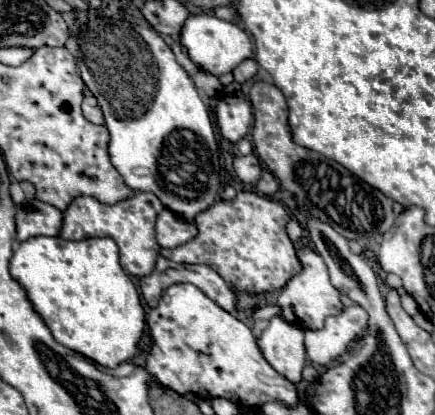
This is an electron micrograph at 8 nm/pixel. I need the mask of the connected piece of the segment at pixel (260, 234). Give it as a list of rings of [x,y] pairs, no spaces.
[[[241,191],[235,199],[217,199],[207,211],[199,213],[195,219],[199,235],[175,249],[161,249],[161,255],[175,263],[209,265],[225,283],[247,293],[277,291],[301,271],[301,261],[285,231],[287,221],[289,215],[279,203]]]

